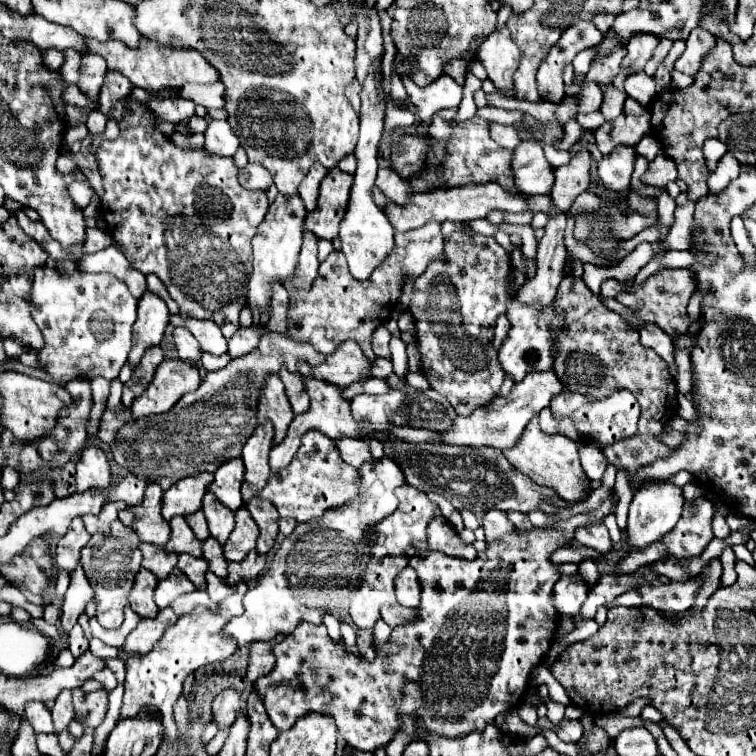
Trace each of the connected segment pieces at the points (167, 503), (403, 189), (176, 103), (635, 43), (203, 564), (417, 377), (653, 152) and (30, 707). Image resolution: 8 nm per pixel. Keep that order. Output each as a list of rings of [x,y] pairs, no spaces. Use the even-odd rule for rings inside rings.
[[[195,474],[179,480],[163,494],[163,518],[171,520],[173,516],[185,516],[201,508],[203,494],[211,484],[213,474]]]
[[[379,168],[375,186],[395,204],[403,204],[407,200],[407,182],[403,182],[403,178],[399,178],[399,174],[391,168]]]
[[[151,98],[147,106],[163,120],[179,124],[185,118],[195,116],[195,102],[185,98]]]
[[[635,34],[633,38],[627,40],[627,56],[623,60],[623,68],[631,68],[633,72],[643,70],[645,62],[651,58],[655,46],[659,44],[659,38],[653,34]]]
[[[179,554],[177,568],[187,574],[187,578],[195,584],[197,590],[205,590],[205,572],[209,568],[205,558],[191,558],[189,554]]]
[[[421,371],[409,373],[406,380],[409,382],[409,386],[413,386],[413,388],[417,388],[417,390],[429,388],[429,382],[427,382],[426,376]]]
[[[647,134],[647,138],[643,138],[643,140],[637,144],[637,150],[639,150],[639,154],[641,154],[643,158],[651,160],[651,158],[657,156],[657,152],[659,152],[661,148],[659,148],[659,144],[655,142],[655,138]]]
[[[27,702],[25,716],[31,722],[35,732],[53,732],[51,712],[47,710],[47,706],[43,702]]]

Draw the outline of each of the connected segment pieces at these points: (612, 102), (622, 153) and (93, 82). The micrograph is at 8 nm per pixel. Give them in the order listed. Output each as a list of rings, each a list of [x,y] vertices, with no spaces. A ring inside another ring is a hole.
[[[607,86],[599,112],[605,116],[605,120],[613,120],[623,112],[625,100],[627,100],[627,94],[623,90],[619,90],[615,86]]]
[[[617,146],[611,154],[603,156],[599,162],[599,178],[611,190],[627,190],[631,184],[631,174],[635,170],[635,146]]]
[[[85,54],[81,62],[81,78],[77,86],[89,98],[97,98],[99,84],[103,84],[105,74],[107,74],[107,64],[103,62],[103,58],[99,54]]]

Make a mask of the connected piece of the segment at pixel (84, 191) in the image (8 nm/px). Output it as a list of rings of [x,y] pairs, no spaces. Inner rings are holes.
[[[71,182],[71,184],[67,186],[67,190],[69,190],[71,200],[73,200],[75,206],[79,206],[79,208],[85,208],[85,206],[89,204],[91,196],[93,196],[93,190],[91,190],[91,186],[89,186],[87,182]]]

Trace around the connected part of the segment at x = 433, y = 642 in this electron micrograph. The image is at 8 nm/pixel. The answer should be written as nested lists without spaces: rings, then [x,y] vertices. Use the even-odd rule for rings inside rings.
[[[609,494],[597,510],[577,514],[569,520],[553,522],[545,528],[533,528],[531,532],[509,532],[501,540],[487,544],[487,548],[477,552],[473,560],[445,556],[433,550],[427,558],[413,556],[409,564],[417,570],[422,589],[420,604],[415,609],[415,620],[403,628],[393,628],[387,644],[377,648],[373,662],[367,662],[363,656],[349,652],[343,640],[333,640],[323,624],[315,626],[301,622],[293,634],[285,636],[285,640],[275,646],[277,662],[271,674],[255,682],[273,726],[283,732],[289,730],[293,722],[307,712],[329,714],[335,718],[343,740],[349,746],[365,752],[385,748],[399,730],[409,734],[409,742],[425,742],[427,736],[421,736],[415,724],[427,728],[431,734],[447,738],[461,738],[463,734],[467,736],[475,730],[483,730],[487,724],[495,722],[499,714],[513,710],[523,702],[529,688],[531,670],[543,662],[555,638],[559,612],[553,602],[553,586],[561,574],[559,566],[551,562],[551,554],[557,548],[569,546],[577,528],[603,522],[605,516],[613,514],[615,506],[617,496]],[[503,568],[507,576],[505,586],[499,590],[485,590],[485,580]]]

